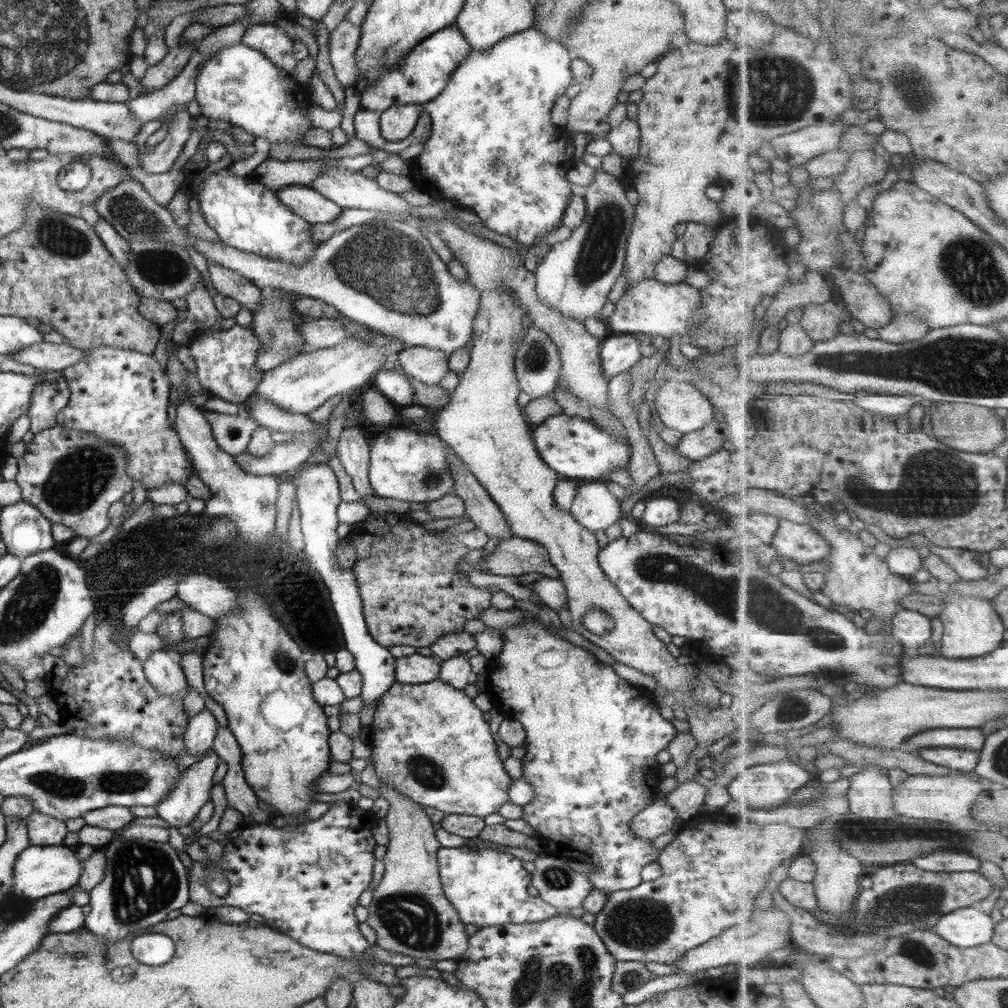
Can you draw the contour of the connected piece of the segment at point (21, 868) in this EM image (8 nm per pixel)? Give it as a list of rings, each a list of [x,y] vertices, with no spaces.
[[[30,845],[16,857],[14,863],[14,885],[12,891],[17,899],[44,898],[48,895],[71,890],[77,884],[82,872],[82,863],[77,854],[77,848],[62,845]]]

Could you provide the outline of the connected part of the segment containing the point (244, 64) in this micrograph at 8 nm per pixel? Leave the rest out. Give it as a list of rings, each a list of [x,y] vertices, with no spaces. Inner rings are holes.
[[[242,42],[225,45],[205,60],[195,80],[195,100],[200,105],[200,116],[208,121],[224,120],[255,138],[266,138],[271,146],[301,146],[304,133],[311,128],[308,106],[312,98],[306,86],[293,83],[289,73],[279,69],[259,50]]]

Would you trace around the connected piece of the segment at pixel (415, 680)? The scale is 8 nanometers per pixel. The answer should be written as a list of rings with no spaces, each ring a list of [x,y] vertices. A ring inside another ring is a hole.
[[[410,654],[396,658],[395,677],[404,684],[418,684],[439,678],[441,662],[434,657]]]

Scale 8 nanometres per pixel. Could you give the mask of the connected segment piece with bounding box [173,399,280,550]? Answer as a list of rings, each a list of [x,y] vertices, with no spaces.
[[[187,399],[176,405],[176,418],[173,427],[180,442],[193,458],[193,470],[212,492],[202,515],[206,517],[229,516],[242,536],[242,542],[250,550],[258,550],[270,544],[274,536],[274,522],[278,512],[277,498],[279,480],[275,475],[254,476],[244,472],[235,462],[233,456],[224,452],[215,441],[203,409]]]

